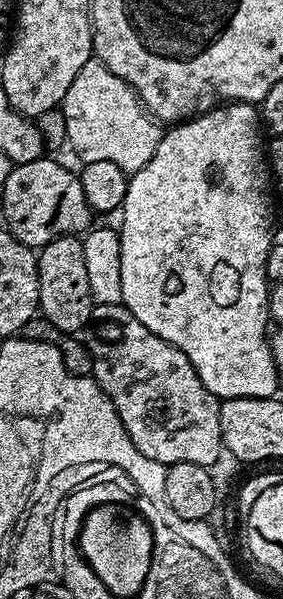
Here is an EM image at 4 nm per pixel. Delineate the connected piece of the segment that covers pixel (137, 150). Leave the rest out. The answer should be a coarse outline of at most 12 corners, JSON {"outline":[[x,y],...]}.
{"outline":[[94,58],[61,107],[82,163],[136,172],[163,133]]}

